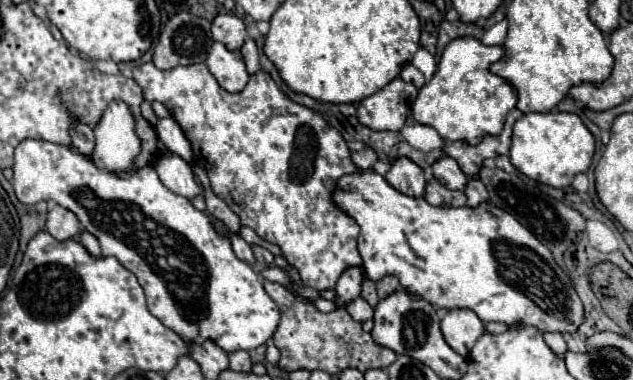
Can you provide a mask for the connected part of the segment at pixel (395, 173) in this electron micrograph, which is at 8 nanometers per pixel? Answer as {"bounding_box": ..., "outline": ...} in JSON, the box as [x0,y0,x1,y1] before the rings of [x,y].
{"bounding_box":[384,157,426,197],"outline":[[[406,157],[396,159],[392,169],[384,177],[396,191],[400,191],[404,195],[410,195],[410,197],[424,195],[424,187],[426,187],[424,171],[414,161],[410,161]]]}

